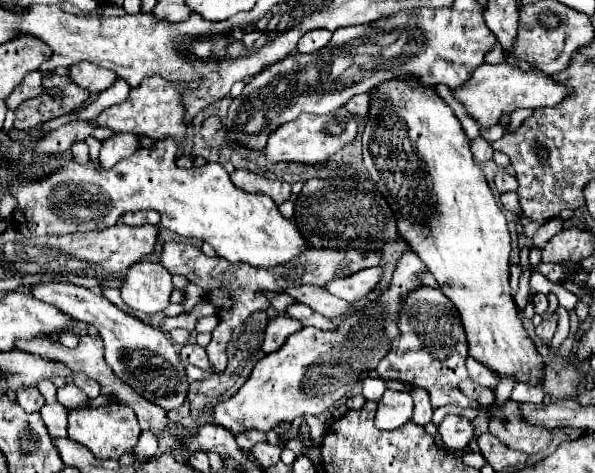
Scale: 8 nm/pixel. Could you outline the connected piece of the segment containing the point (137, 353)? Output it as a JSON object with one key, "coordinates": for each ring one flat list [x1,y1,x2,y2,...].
{"coordinates":[[45,283,45,285,35,285,31,293,35,299,47,301,49,305,63,309,63,313,67,313,69,317,95,325,105,343,107,365,121,381,131,385,139,395,163,407,165,411,177,411,187,401,189,393,187,373,183,369,183,363,177,355,173,341,163,331,117,309,105,297,85,287,77,287,71,283]]}

